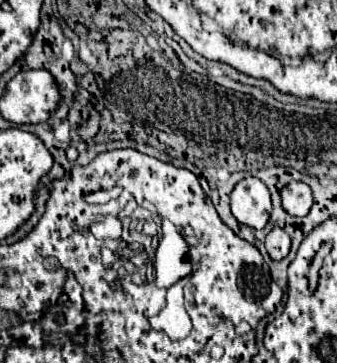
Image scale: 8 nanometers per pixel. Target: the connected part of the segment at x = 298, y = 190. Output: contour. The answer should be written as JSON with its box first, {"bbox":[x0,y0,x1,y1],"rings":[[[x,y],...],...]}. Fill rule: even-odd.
{"bbox":[281,181,313,217],"rings":[[[291,181],[281,191],[281,199],[283,199],[285,211],[291,215],[297,215],[297,217],[305,217],[313,205],[311,187],[303,181]]]}

